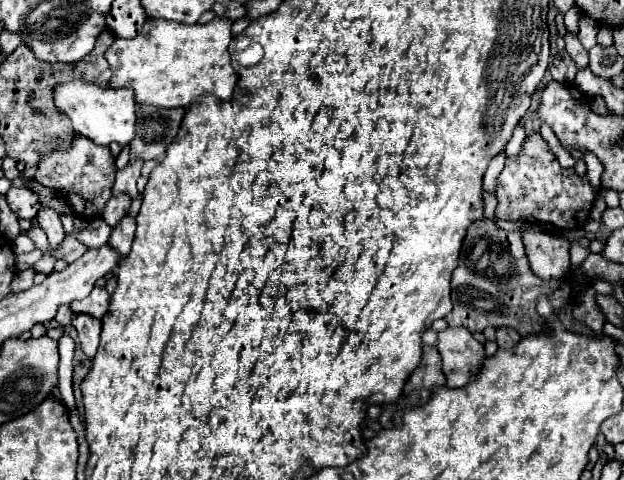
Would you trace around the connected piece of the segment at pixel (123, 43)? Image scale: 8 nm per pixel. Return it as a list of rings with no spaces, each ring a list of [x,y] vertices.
[[[214,16],[206,24],[172,24],[168,20],[148,18],[136,38],[116,38],[106,50],[112,68],[110,86],[132,86],[138,104],[162,108],[188,108],[202,94],[216,94],[230,100],[238,76],[230,62],[228,46],[232,42],[232,20]]]

